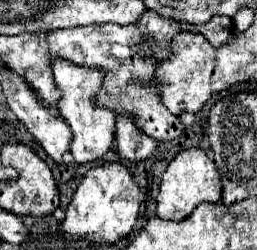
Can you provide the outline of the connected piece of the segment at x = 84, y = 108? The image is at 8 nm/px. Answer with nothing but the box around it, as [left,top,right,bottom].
[51,58,115,164]

